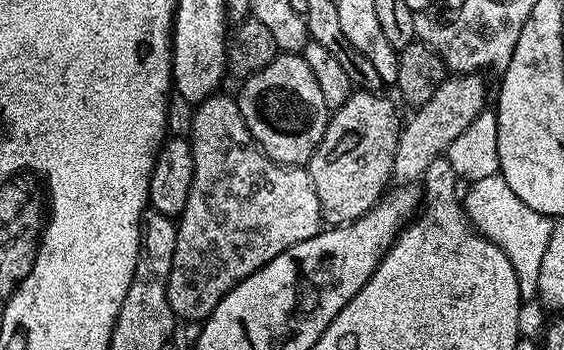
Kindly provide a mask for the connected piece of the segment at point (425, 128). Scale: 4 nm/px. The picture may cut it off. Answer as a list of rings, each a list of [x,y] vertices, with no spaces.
[[[459,73],[445,77],[438,90],[422,105],[419,105],[416,114],[401,127],[398,148],[395,150],[392,175],[399,183],[413,183],[419,181],[429,166],[448,149],[448,144],[462,134],[486,105],[486,86],[484,79],[477,73]]]

